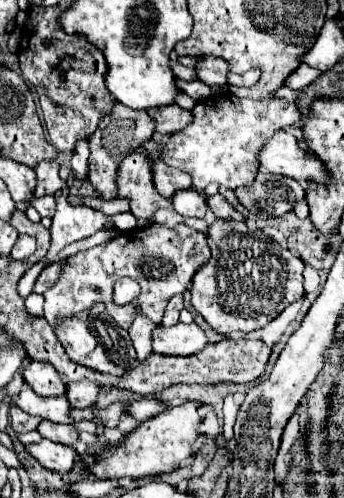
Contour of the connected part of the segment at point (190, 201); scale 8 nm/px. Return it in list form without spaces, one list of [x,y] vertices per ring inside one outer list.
[[[192,189],[176,193],[174,199],[172,199],[172,205],[174,205],[174,211],[184,215],[184,217],[204,219],[210,211],[204,193],[198,193],[198,191],[192,191]]]

